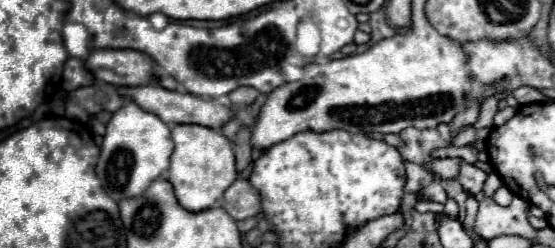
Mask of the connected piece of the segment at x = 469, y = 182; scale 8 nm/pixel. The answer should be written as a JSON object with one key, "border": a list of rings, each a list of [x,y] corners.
{"border":[[[462,163],[462,165],[460,165],[458,181],[460,181],[462,187],[464,187],[466,191],[470,191],[472,195],[476,195],[478,191],[482,191],[486,179],[488,179],[488,173],[482,171],[482,169],[478,169],[476,165],[470,165],[470,163]]]}

